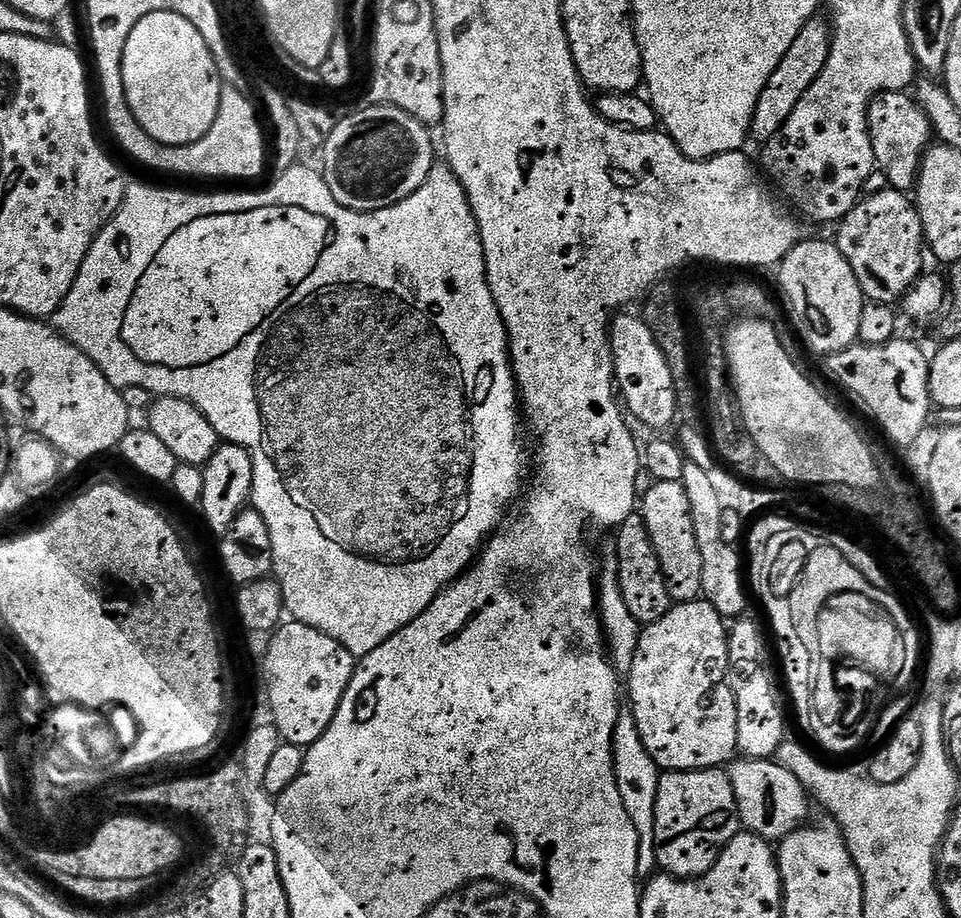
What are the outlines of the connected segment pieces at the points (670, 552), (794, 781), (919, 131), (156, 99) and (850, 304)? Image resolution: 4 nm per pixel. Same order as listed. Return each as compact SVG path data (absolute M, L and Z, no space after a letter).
M656 482L653 488L642 496L642 515L648 533L652 539L654 550L660 559L664 571L664 578L668 582L668 591L671 592L673 601L683 602L697 599L703 590L703 558L699 552L698 538L695 536L695 524L692 521L690 498L681 482Z
M737 759L731 765L730 775L740 810L740 822L747 831L755 832L769 842L779 842L809 819L808 789L793 772L781 766L775 759Z
M907 91L881 92L868 106L868 133L879 171L884 171L887 187L907 193L915 189L920 161L930 147L934 133L927 114Z
M155 12L154 14L146 14L146 18L142 18L142 22L138 22L138 26L134 26L134 30L130 30L130 38L126 42L126 50L122 58L122 78L124 79L124 93L128 99L130 110L134 114L134 118L146 130L146 134L150 134L158 142L169 144L170 146L182 146L183 144L193 144L198 142L198 138L202 138L210 130L210 126L214 126L214 118L220 109L220 90L222 81L220 81L221 73L218 71L218 61L208 44L204 41L204 35L195 28L186 18L182 18L173 12Z
M808 238L801 239L799 244L796 244L786 254L786 258L780 261L778 268L784 271L784 285L788 290L790 302L794 305L794 310L797 311L797 317L801 322L801 331L807 336L810 344L815 345L816 349L821 349L825 354L831 354L834 352L841 352L847 348L851 348L853 344L859 341L860 335L858 334L858 322L862 322L862 310L866 303L866 297L864 291L860 289L860 283L858 278L854 278L854 270L850 270L850 262L846 262L846 258L841 254L839 248L835 243L829 242L828 244L824 240L808 240Z

